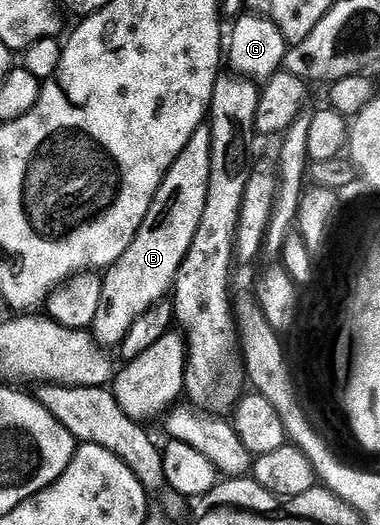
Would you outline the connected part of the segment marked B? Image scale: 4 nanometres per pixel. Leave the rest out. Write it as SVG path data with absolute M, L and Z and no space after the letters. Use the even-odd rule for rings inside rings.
M202 125L194 132L160 185L159 197L168 198L164 211L160 215L157 213L140 229L134 244L103 275L104 304L100 307L94 327L94 337L99 345L119 347L132 325L150 308L154 308L154 304L165 301L173 293L180 265L186 260L198 226L202 223L210 192L211 170L212 131L207 125Z

